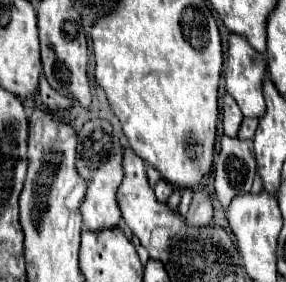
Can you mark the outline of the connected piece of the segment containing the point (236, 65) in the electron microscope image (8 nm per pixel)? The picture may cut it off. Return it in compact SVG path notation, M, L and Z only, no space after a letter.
M240 35L228 37L228 59L224 69L226 91L236 99L244 117L264 115L262 77L266 71L264 55L254 51Z

